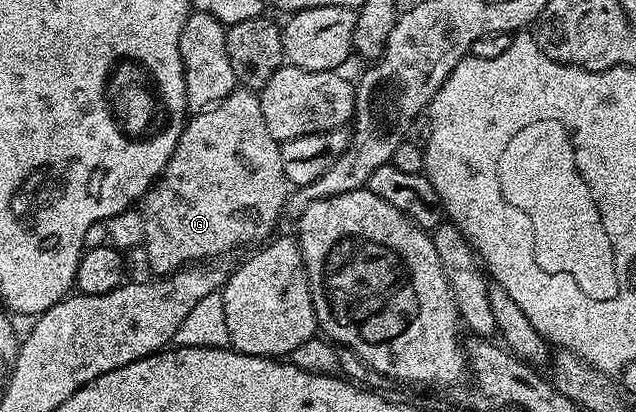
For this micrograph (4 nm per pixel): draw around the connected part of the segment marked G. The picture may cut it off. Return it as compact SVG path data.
M235 88L215 106L197 111L183 126L180 140L158 181L140 202L146 258L155 270L153 273L173 274L195 262L230 256L241 246L265 243L275 233L274 225L286 209L288 183L280 160L281 151L280 143L268 132L268 124L264 124L264 112L260 112L260 100L255 91Z

